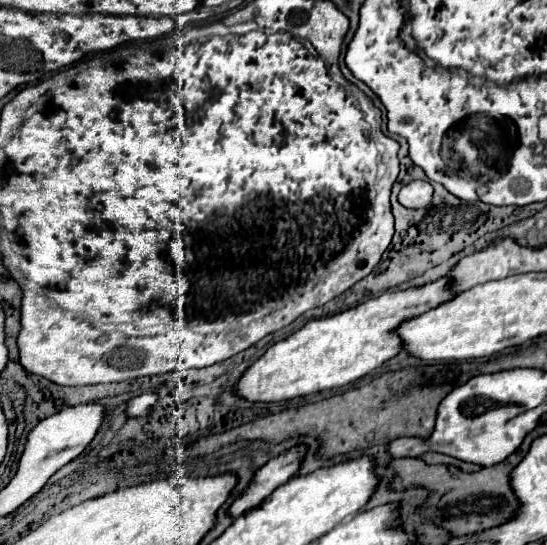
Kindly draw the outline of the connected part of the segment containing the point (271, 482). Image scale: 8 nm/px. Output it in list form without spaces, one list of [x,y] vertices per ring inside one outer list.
[[[293,448],[293,450],[285,452],[285,454],[269,460],[261,470],[255,472],[253,480],[241,492],[241,496],[233,500],[233,504],[229,506],[227,514],[231,518],[237,518],[243,512],[259,506],[277,486],[285,484],[297,472],[301,454],[303,454],[303,448]]]

